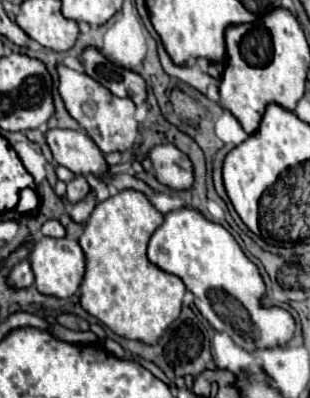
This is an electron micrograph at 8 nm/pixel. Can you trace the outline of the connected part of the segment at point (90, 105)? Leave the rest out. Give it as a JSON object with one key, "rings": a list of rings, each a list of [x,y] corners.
{"rings":[[[59,64],[59,94],[63,96],[63,102],[69,110],[69,114],[85,128],[85,132],[91,136],[91,140],[101,146],[103,154],[111,152],[127,152],[133,148],[137,134],[139,134],[139,124],[135,120],[135,104],[129,98],[119,98],[111,94],[105,86],[95,82],[93,78],[79,74],[63,64]]]}

